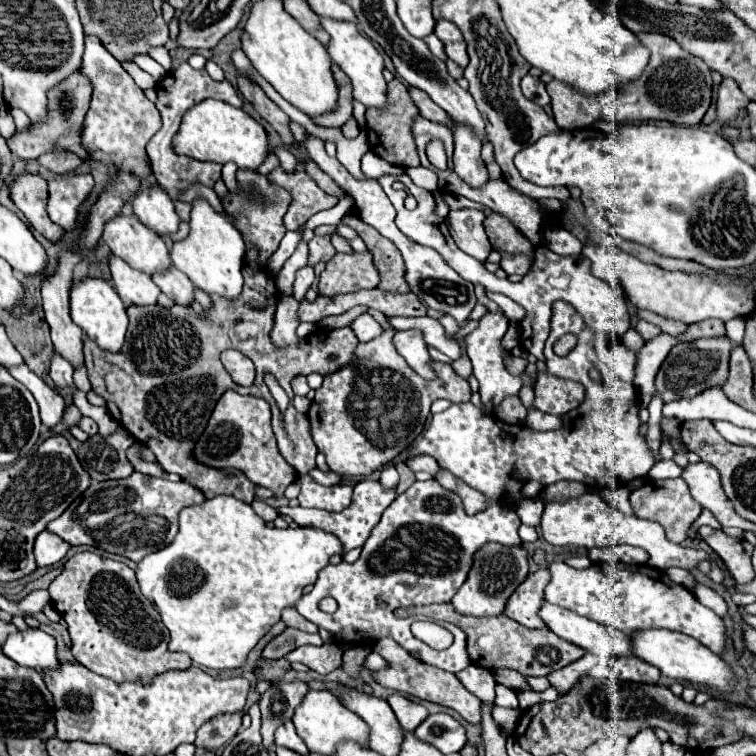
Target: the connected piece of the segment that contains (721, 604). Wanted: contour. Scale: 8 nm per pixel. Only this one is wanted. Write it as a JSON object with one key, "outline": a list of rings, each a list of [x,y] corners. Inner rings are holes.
{"outline":[[[698,586],[698,592],[694,592],[694,596],[704,604],[708,606],[710,610],[714,610],[718,616],[726,616],[728,614],[728,604],[724,602],[724,598],[720,594],[716,594],[714,590],[706,588],[706,586]]]}

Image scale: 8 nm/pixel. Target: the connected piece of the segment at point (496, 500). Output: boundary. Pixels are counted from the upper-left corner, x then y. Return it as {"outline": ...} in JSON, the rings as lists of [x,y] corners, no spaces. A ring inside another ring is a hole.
{"outline":[[[556,302],[554,304],[554,312],[552,312],[552,332],[548,338],[548,358],[550,364],[546,364],[546,370],[550,376],[558,376],[558,378],[566,378],[572,382],[578,382],[584,386],[586,394],[582,404],[576,410],[570,410],[566,414],[560,416],[562,426],[556,430],[546,430],[546,432],[536,432],[524,424],[510,424],[504,420],[496,418],[496,410],[500,408],[500,404],[504,402],[504,398],[508,396],[516,396],[520,394],[522,386],[536,386],[538,380],[538,372],[534,376],[530,376],[526,370],[518,376],[510,374],[506,368],[506,362],[510,358],[510,352],[502,346],[502,338],[508,330],[508,320],[502,314],[492,314],[488,312],[486,316],[480,318],[480,326],[466,336],[466,350],[468,356],[472,360],[472,374],[476,376],[476,380],[480,382],[480,402],[482,408],[474,406],[472,402],[466,404],[454,404],[448,410],[434,414],[430,426],[424,430],[412,446],[410,452],[404,456],[404,460],[408,460],[414,454],[430,454],[436,458],[436,462],[440,466],[444,466],[446,470],[450,470],[456,476],[462,476],[462,480],[466,484],[470,484],[472,488],[481,490],[486,496],[488,506],[478,512],[478,514],[466,514],[464,512],[464,504],[460,500],[460,496],[454,496],[454,492],[442,488],[436,482],[414,482],[404,494],[400,494],[390,508],[382,514],[382,520],[378,522],[378,526],[372,530],[370,538],[364,544],[364,550],[360,554],[360,560],[356,560],[354,564],[348,562],[340,562],[336,566],[326,566],[320,574],[318,580],[314,584],[314,590],[310,594],[304,594],[298,602],[296,602],[296,610],[310,622],[314,622],[318,628],[324,628],[332,634],[332,638],[340,644],[360,644],[360,646],[368,646],[378,642],[380,638],[388,636],[394,638],[404,650],[412,652],[418,650],[422,654],[422,662],[438,666],[446,672],[460,672],[466,666],[470,666],[472,662],[468,660],[468,650],[466,650],[466,636],[464,630],[458,628],[452,622],[440,622],[440,626],[444,626],[446,630],[450,630],[454,634],[454,644],[446,650],[434,650],[430,646],[426,646],[424,642],[420,642],[418,638],[412,636],[410,632],[410,624],[414,620],[432,620],[426,616],[416,616],[412,620],[398,620],[394,616],[394,610],[398,606],[412,606],[412,604],[448,604],[452,602],[452,596],[458,592],[458,588],[464,584],[470,568],[472,568],[472,560],[474,560],[474,552],[478,552],[486,542],[498,542],[504,546],[520,546],[522,540],[518,536],[518,528],[520,528],[520,518],[516,514],[516,510],[520,508],[520,504],[526,498],[536,498],[546,486],[554,484],[560,480],[580,480],[586,482],[588,486],[593,488],[605,488],[615,484],[617,480],[617,488],[628,485],[636,478],[644,478],[648,476],[650,468],[656,464],[654,460],[654,452],[648,448],[646,436],[640,434],[640,418],[638,418],[638,408],[636,408],[636,388],[634,384],[626,384],[620,378],[616,378],[606,364],[598,362],[594,352],[592,352],[592,334],[590,330],[584,326],[582,318],[572,310],[570,304],[564,302]],[[566,334],[574,334],[576,336],[576,346],[566,354],[566,356],[558,356],[554,352],[556,342],[566,336]],[[596,368],[600,372],[602,382],[596,382],[588,376],[588,372]],[[332,596],[338,602],[338,610],[334,614],[324,614],[318,608],[318,602],[322,598]],[[382,596],[382,600],[386,602],[384,608],[376,606],[376,598]]]}

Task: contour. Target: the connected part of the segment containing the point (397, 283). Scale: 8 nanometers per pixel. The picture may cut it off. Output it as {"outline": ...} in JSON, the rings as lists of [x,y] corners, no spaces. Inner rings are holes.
{"outline":[[[356,206],[344,214],[342,222],[358,232],[358,236],[364,240],[370,254],[374,256],[374,266],[380,272],[378,288],[384,292],[406,294],[408,284],[404,280],[404,262],[402,262],[400,252],[396,250],[396,246],[390,240],[386,240],[384,236],[380,236],[380,232],[376,232],[376,228],[364,224],[356,212]]]}

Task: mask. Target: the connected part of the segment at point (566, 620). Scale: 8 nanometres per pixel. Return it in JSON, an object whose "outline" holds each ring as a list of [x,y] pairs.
{"outline":[[[544,604],[540,610],[546,626],[560,638],[592,652],[596,656],[634,656],[628,634],[602,626],[594,620],[582,618],[570,610],[554,604]]]}

